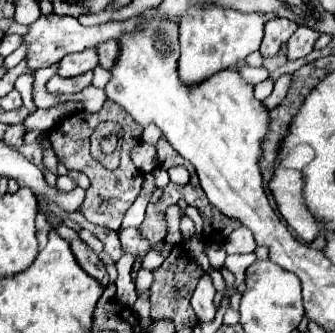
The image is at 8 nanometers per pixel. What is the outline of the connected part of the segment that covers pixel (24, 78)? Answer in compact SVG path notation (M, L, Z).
M22 74L18 80L16 80L16 90L22 94L24 98L24 106L34 112L36 110L36 104L34 104L34 78L30 74Z

